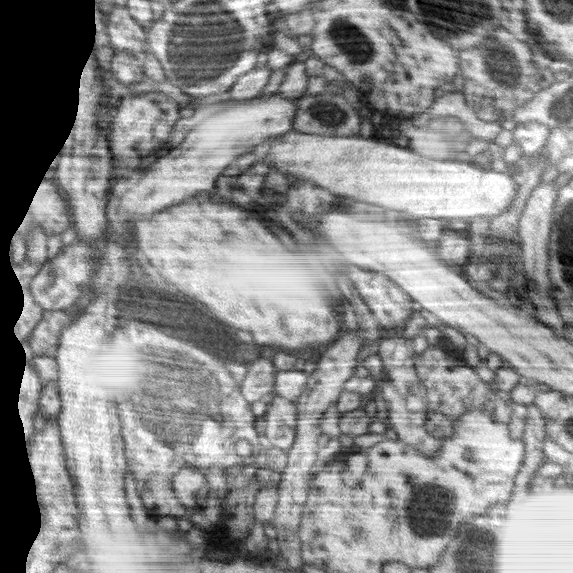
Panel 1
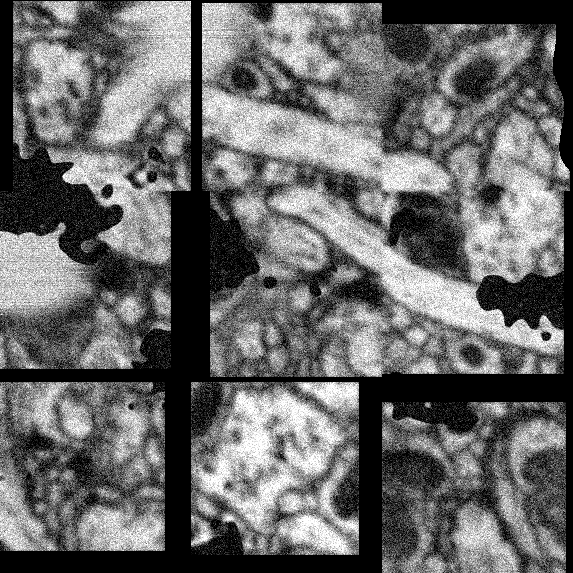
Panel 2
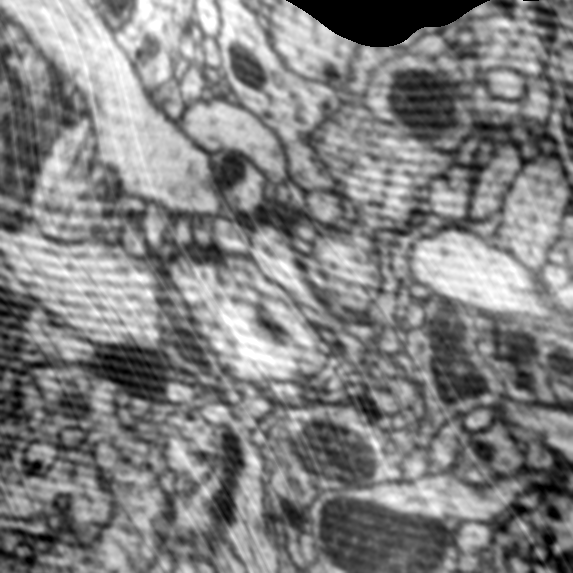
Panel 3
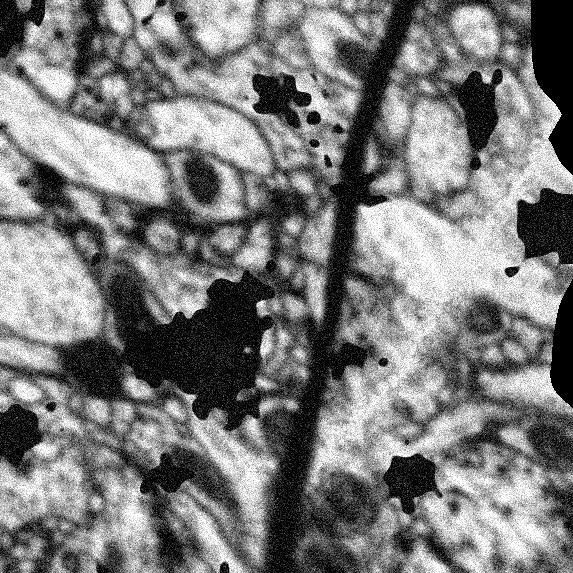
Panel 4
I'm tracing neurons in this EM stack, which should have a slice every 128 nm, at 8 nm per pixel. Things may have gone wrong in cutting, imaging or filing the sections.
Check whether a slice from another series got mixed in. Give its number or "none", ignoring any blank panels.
none

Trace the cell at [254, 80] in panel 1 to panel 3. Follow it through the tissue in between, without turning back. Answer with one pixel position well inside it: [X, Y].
[192, 85]

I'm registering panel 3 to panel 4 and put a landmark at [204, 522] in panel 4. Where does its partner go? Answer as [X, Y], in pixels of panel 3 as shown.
[204, 505]

